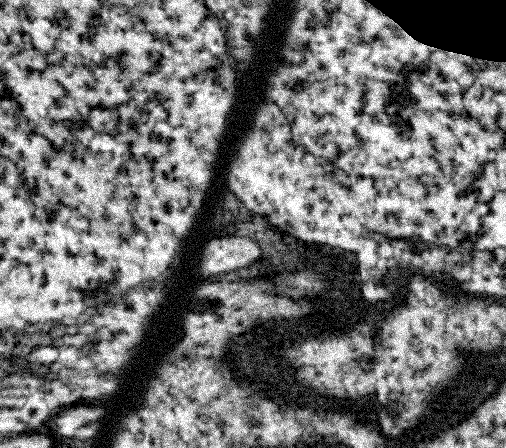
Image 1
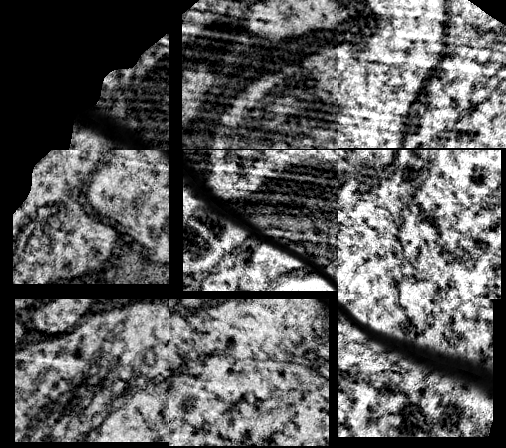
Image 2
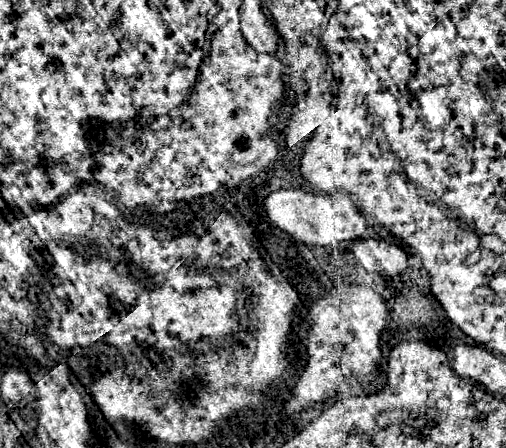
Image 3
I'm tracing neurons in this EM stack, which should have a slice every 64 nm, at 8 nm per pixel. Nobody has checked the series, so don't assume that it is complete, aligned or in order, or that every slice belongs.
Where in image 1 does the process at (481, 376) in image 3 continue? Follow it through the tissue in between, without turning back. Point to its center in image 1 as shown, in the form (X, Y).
(82, 422)

